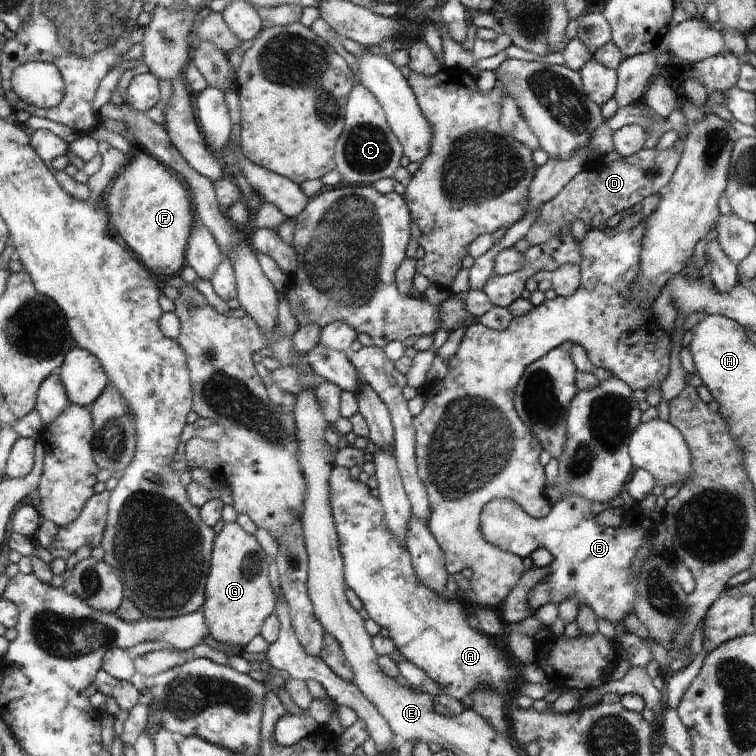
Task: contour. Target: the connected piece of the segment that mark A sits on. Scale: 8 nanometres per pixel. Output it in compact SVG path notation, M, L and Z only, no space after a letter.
M336 465L331 472L331 510L335 513L335 528L338 530L339 548L343 553L343 574L346 587L354 591L362 606L376 624L388 628L390 637L397 646L397 652L407 661L416 664L432 678L441 689L440 694L452 696L462 701L466 694L476 690L490 688L508 694L512 688L506 688L510 680L516 676L516 668L476 630L472 630L466 622L457 598L436 594L432 588L420 582L419 574L411 563L411 553L405 544L398 542L392 532L388 532L387 521L384 520L384 508L378 498L372 498L363 482L354 482L348 476L348 467Z

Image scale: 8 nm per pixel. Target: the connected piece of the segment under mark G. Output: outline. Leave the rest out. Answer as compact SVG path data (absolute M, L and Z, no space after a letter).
M236 521L224 524L216 535L216 552L212 552L212 580L208 580L207 600L200 609L214 640L240 648L260 634L262 622L276 608L268 566L270 562L254 535L244 532Z

